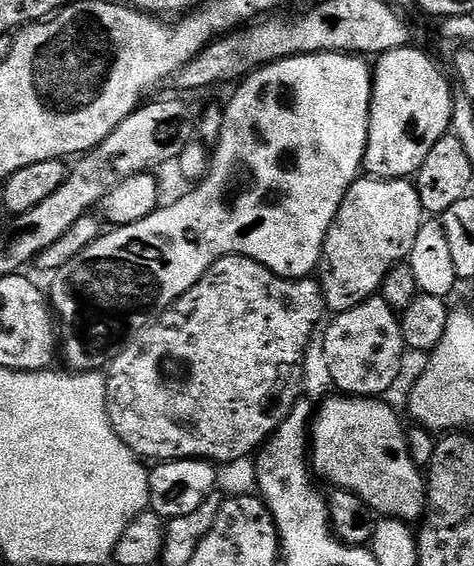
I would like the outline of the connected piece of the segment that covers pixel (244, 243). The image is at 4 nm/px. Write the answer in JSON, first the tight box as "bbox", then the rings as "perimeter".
{"bbox":[47,52,373,372],"perimeter":[[[316,52],[310,56],[293,56],[289,60],[277,60],[263,68],[250,72],[236,85],[237,93],[224,105],[223,134],[212,149],[209,170],[203,180],[190,187],[186,196],[178,200],[162,203],[143,222],[131,222],[122,228],[114,227],[113,232],[106,231],[83,254],[75,254],[67,266],[63,266],[52,277],[53,285],[47,288],[47,299],[59,321],[59,356],[65,359],[64,367],[75,372],[95,372],[104,369],[128,346],[143,329],[152,324],[166,308],[172,306],[179,297],[187,294],[207,274],[207,270],[224,256],[246,256],[259,262],[276,276],[285,276],[289,280],[304,280],[318,271],[327,234],[331,222],[347,194],[347,190],[363,172],[367,134],[369,133],[369,111],[373,97],[373,68],[368,59],[344,52]]]}

